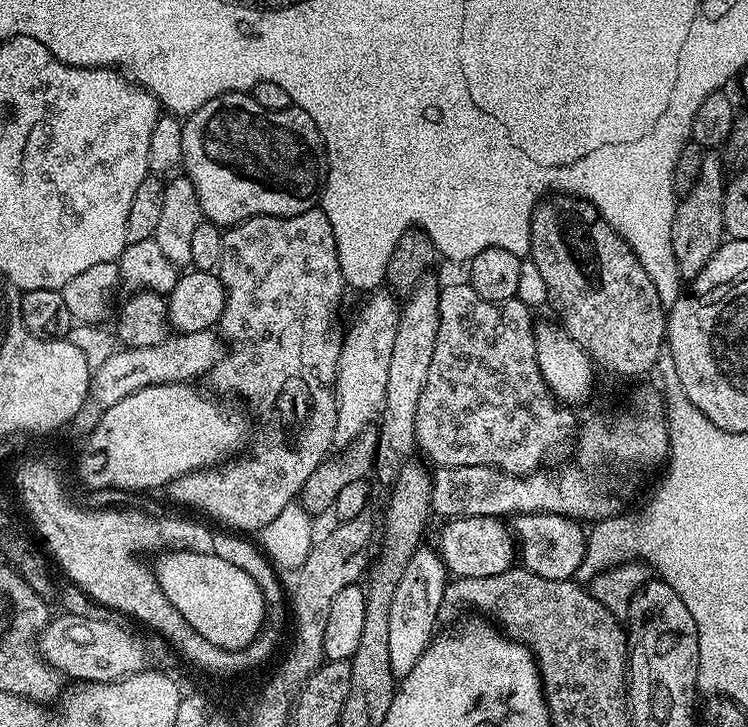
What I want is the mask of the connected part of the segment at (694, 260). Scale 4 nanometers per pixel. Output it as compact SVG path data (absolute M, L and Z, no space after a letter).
M713 151L702 154L699 178L687 195L677 201L674 224L671 226L671 244L678 262L681 279L693 280L703 270L706 262L717 252L725 237L724 189L725 177L718 166L720 160Z

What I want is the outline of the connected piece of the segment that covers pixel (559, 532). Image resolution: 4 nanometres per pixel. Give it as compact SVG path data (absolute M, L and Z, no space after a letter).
M525 512L511 521L519 563L528 572L547 580L571 580L586 554L586 532L575 520L549 512Z

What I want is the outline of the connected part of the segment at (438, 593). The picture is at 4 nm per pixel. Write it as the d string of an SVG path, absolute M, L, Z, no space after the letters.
M435 547L417 548L410 562L406 562L406 570L402 570L402 579L394 590L394 602L390 604L390 670L393 676L410 675L418 658L422 658L437 635L436 619L440 616L440 608L445 607L444 589L449 583L450 573Z

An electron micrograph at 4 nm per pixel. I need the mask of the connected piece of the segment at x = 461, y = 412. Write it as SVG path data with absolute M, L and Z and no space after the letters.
M467 282L461 284L444 284L440 289L440 301L438 302L438 334L434 342L434 359L430 361L426 374L426 386L422 386L422 398L418 398L418 410L416 411L416 447L422 453L429 456L436 468L453 468L454 466L490 466L503 472L509 472L511 476L527 476L539 469L540 464L547 456L552 455L573 443L578 432L578 419L571 407L561 404L552 391L548 389L546 378L542 378L542 370L538 366L538 354L536 353L536 329L534 327L533 309L524 305L521 300L508 300L505 304L495 304L472 289Z

